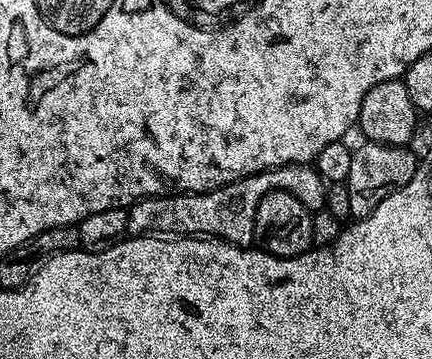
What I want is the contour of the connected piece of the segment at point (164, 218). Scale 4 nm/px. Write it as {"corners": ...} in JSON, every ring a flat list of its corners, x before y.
{"corners":[[292,163,289,167,258,171,256,175,239,179,215,191,156,195,131,204,127,211,126,234,131,237,152,233,170,233,175,237,214,237,234,243,237,247,250,248,256,242,257,205,261,205,261,197,265,197,265,193,293,193,293,197,297,197,307,211,314,213,326,208,328,186,314,166]]}

